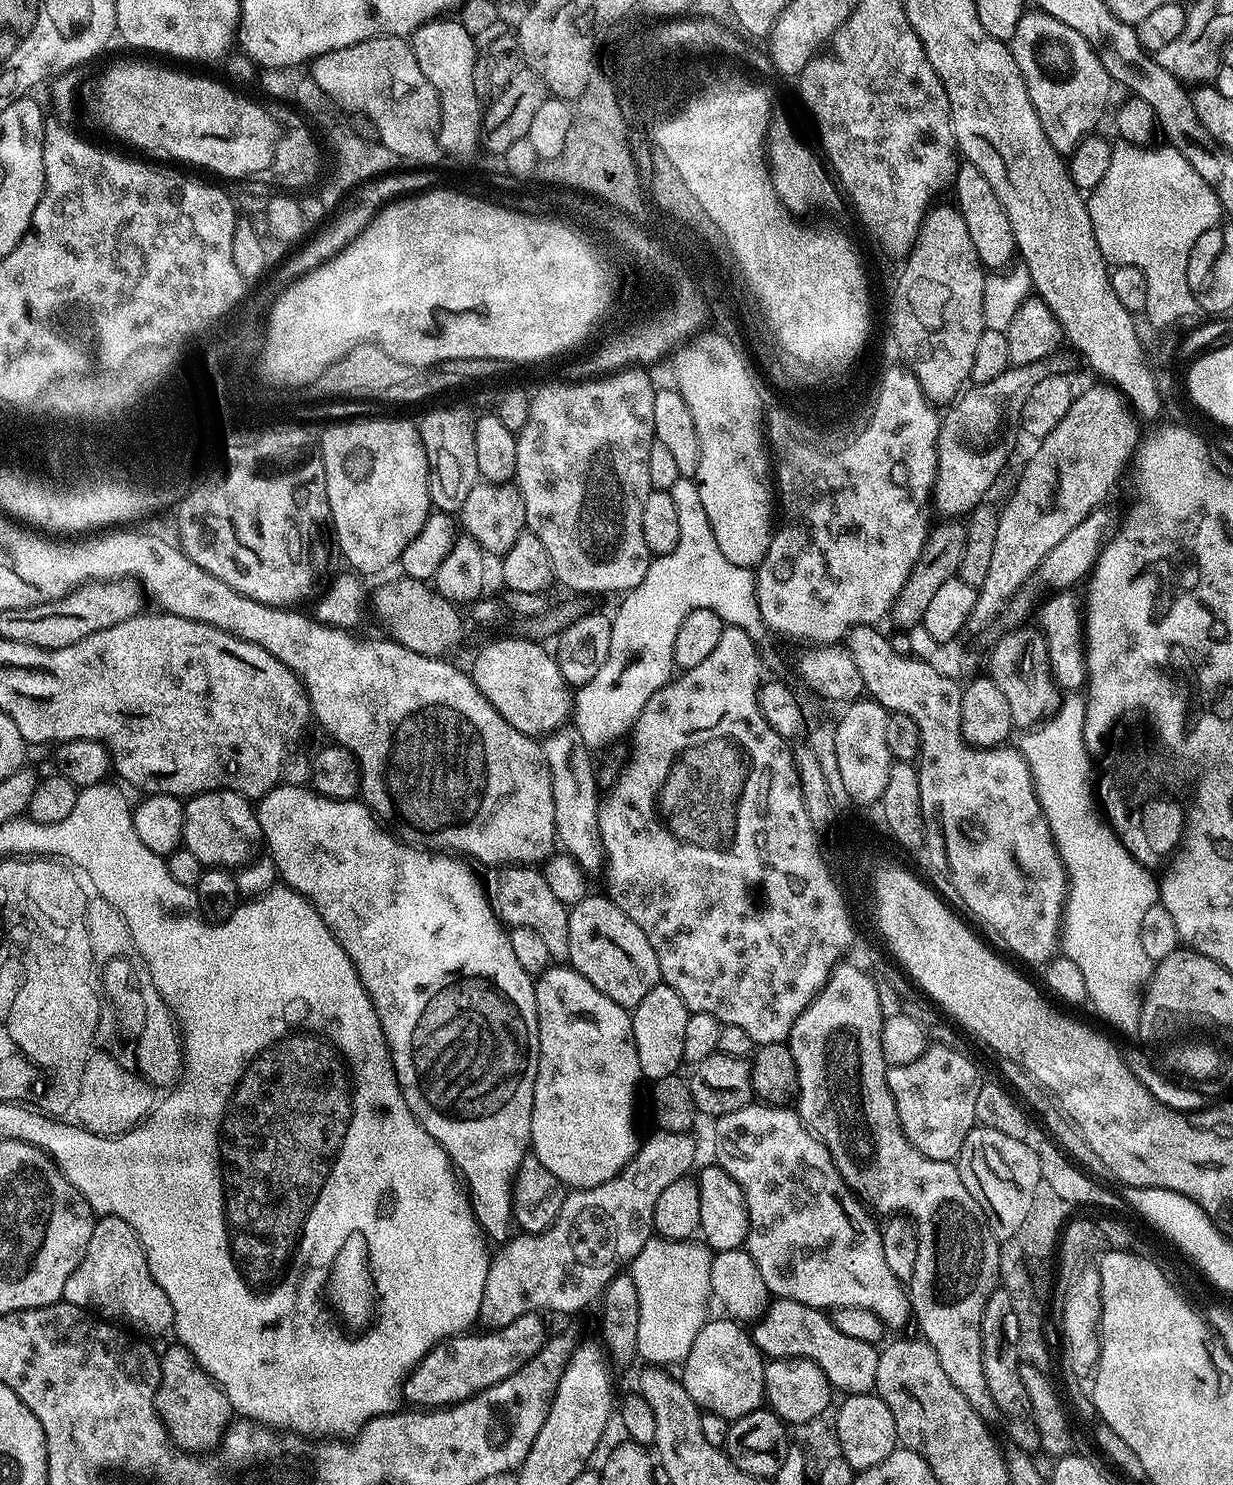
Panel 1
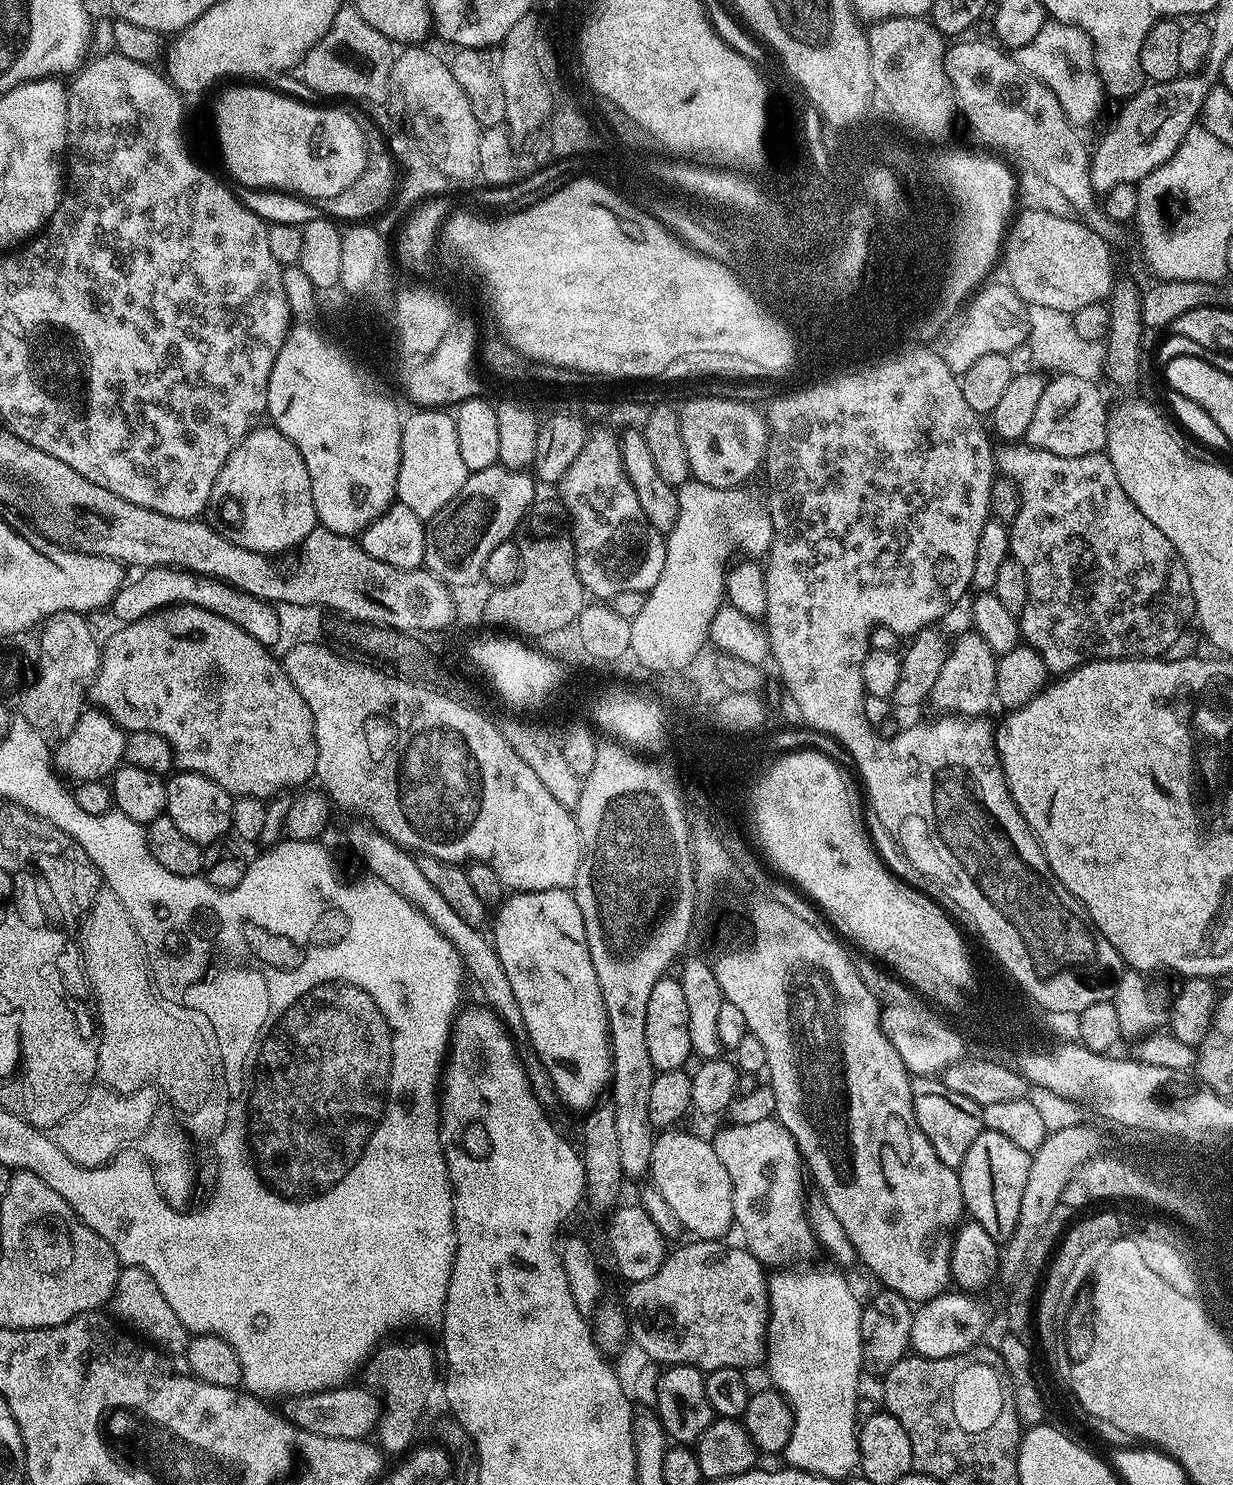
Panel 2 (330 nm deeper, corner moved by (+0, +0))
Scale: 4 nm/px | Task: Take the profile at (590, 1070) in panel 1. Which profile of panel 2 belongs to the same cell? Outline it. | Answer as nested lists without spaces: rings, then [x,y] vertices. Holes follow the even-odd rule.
[[[566,888],[512,892],[495,912],[496,925],[490,931],[490,940],[522,1010],[528,1043],[549,1071],[563,1103],[572,1108],[591,1109],[601,1099],[600,1094],[603,1090],[605,1093],[612,1078],[612,1045],[608,1042],[606,1006],[602,1002],[598,974],[594,974],[594,962],[590,962],[586,926],[575,895]]]

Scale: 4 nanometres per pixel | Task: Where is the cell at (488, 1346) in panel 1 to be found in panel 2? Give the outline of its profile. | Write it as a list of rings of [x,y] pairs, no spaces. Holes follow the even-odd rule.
[[[352,1386],[329,1388],[326,1392],[307,1392],[305,1396],[287,1397],[283,1401],[283,1415],[289,1423],[310,1434],[329,1436],[335,1440],[364,1440],[367,1432],[377,1427],[382,1408],[377,1397],[365,1387],[348,1387]]]

